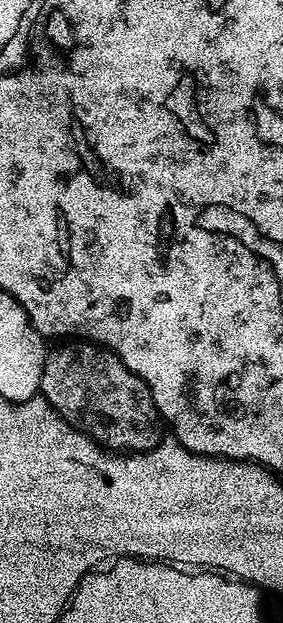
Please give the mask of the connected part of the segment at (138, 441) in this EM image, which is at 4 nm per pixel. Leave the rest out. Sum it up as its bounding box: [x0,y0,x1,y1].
[39,341,162,453]

